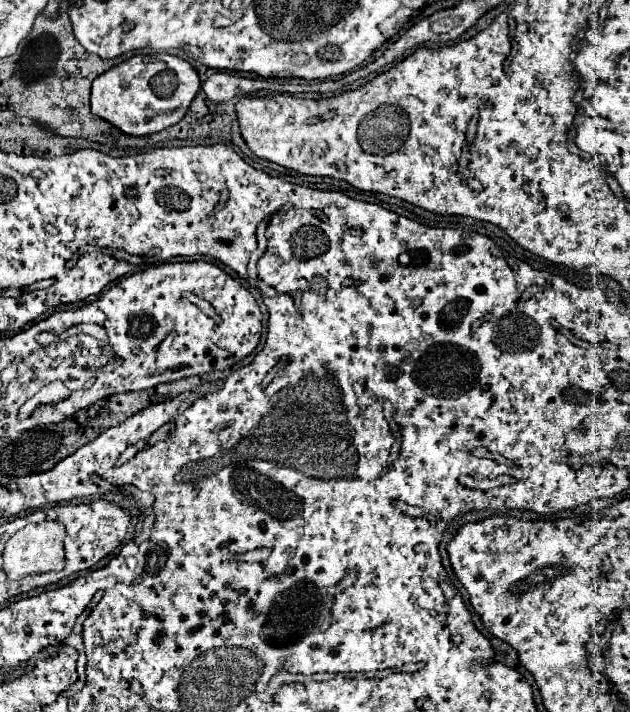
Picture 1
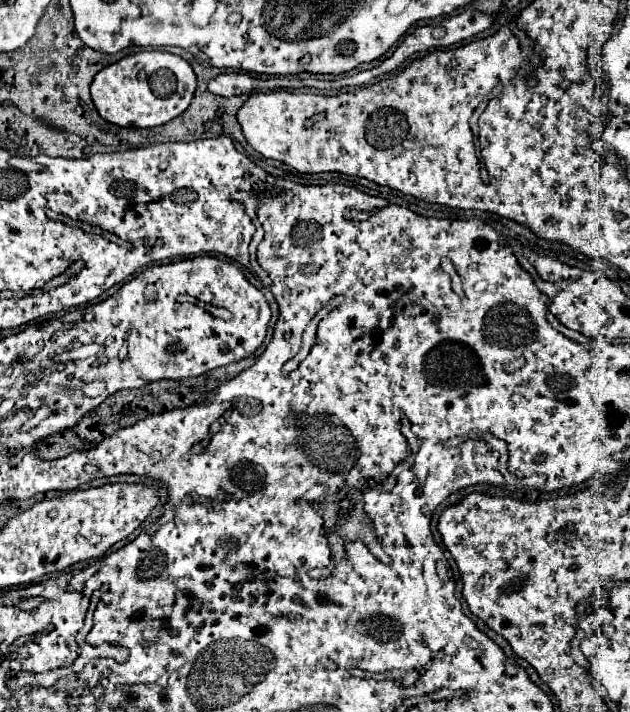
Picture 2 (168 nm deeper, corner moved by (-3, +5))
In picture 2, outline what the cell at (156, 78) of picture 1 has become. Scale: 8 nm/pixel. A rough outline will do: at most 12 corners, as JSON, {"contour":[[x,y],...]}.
{"contour":[[139,51],[91,83],[99,115],[159,127],[195,93],[191,65]]}

